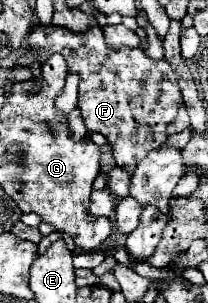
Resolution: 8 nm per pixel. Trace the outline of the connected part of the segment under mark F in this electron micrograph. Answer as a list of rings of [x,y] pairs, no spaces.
[[[41,24],[33,26],[31,36],[29,36],[29,52],[25,52],[17,60],[17,66],[31,66],[33,62],[45,64],[47,58],[51,58],[53,54],[61,54],[65,58],[67,72],[79,74],[79,102],[77,104],[79,104],[81,118],[83,118],[87,130],[103,134],[113,148],[113,158],[115,158],[117,166],[121,166],[127,174],[133,174],[135,166],[147,156],[147,152],[165,144],[165,140],[167,140],[165,128],[175,118],[179,106],[183,104],[181,90],[179,90],[173,68],[165,60],[147,58],[141,48],[109,46],[105,42],[103,30],[97,24],[89,26],[85,32],[71,32],[71,30],[41,26]]]

